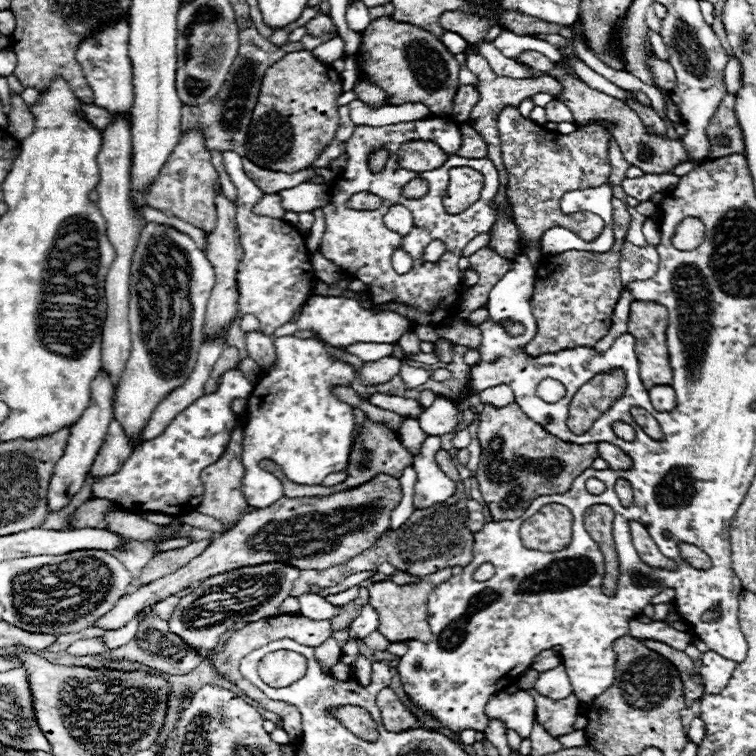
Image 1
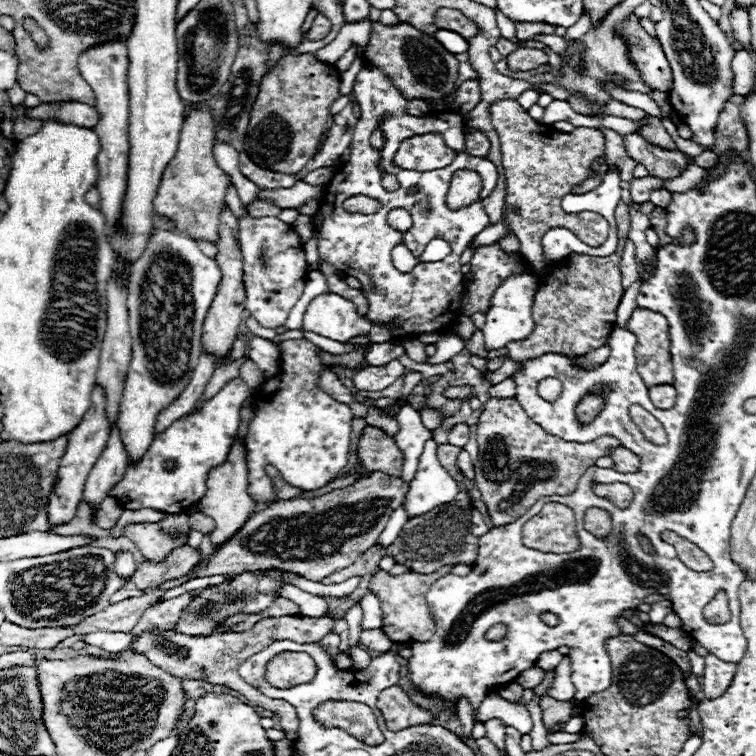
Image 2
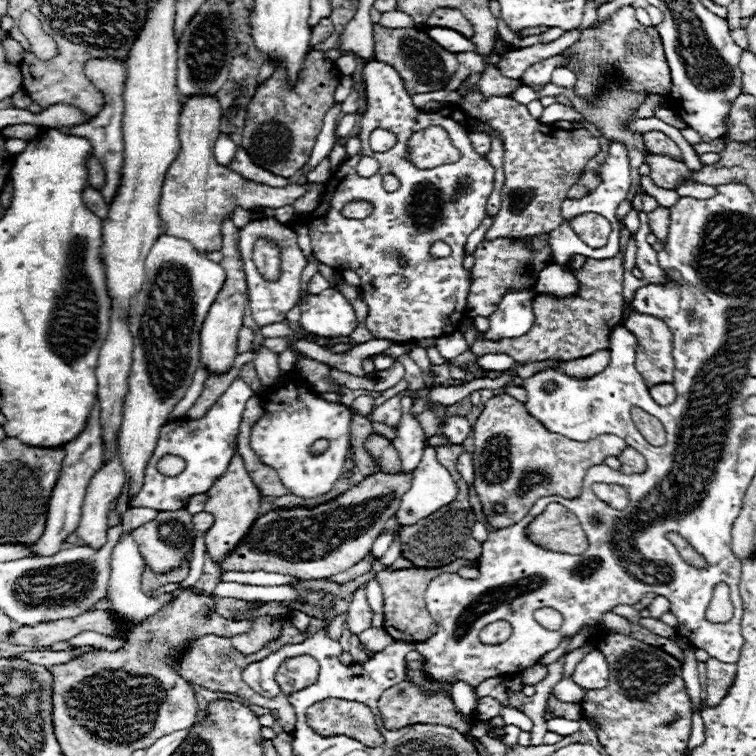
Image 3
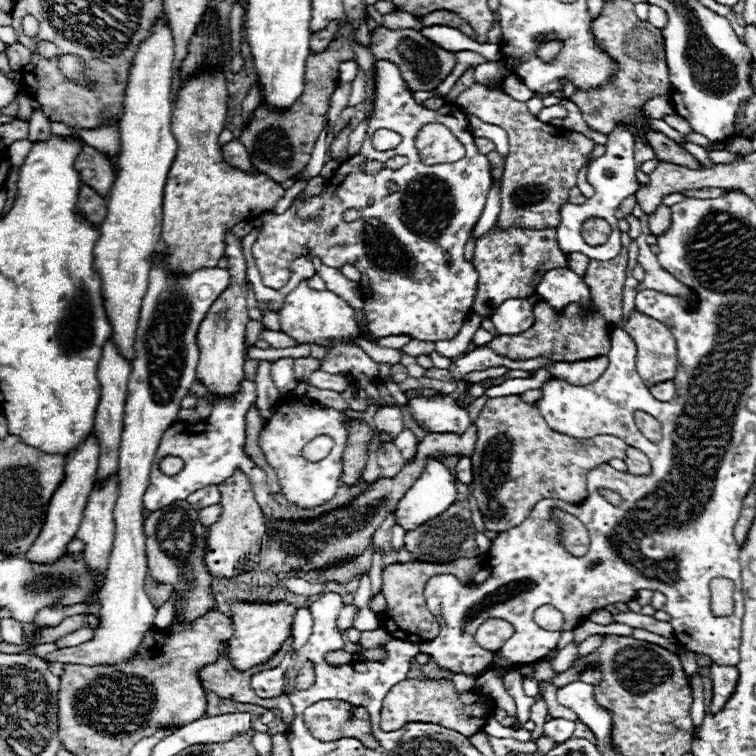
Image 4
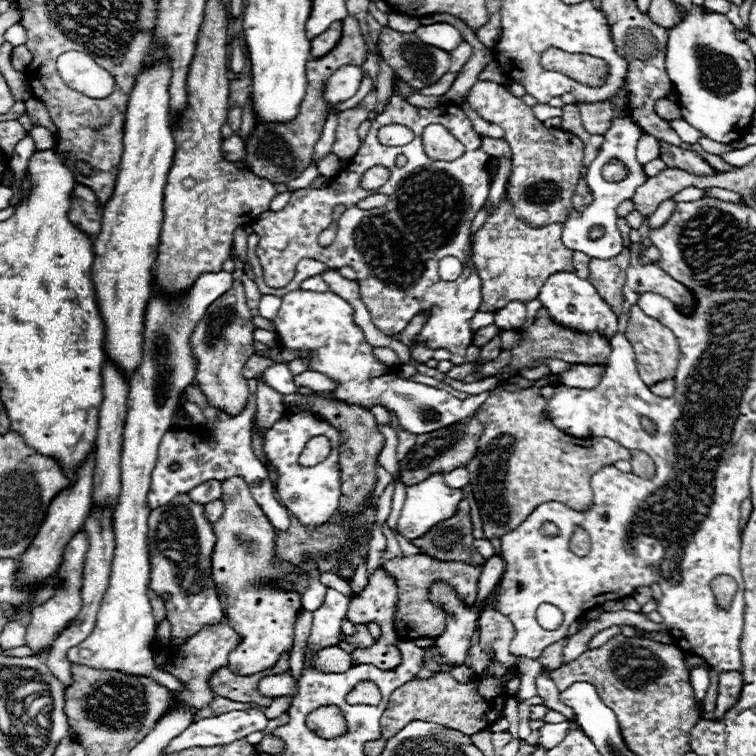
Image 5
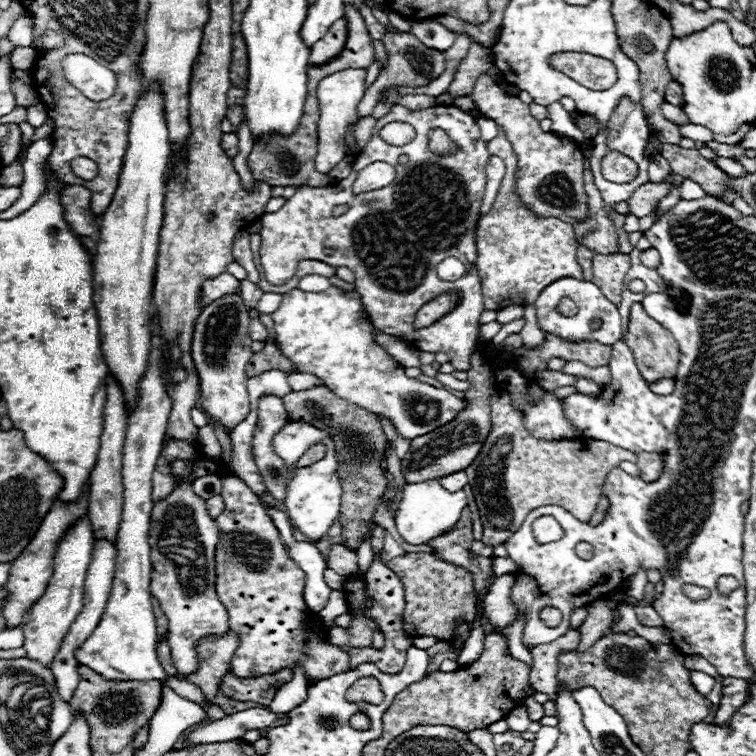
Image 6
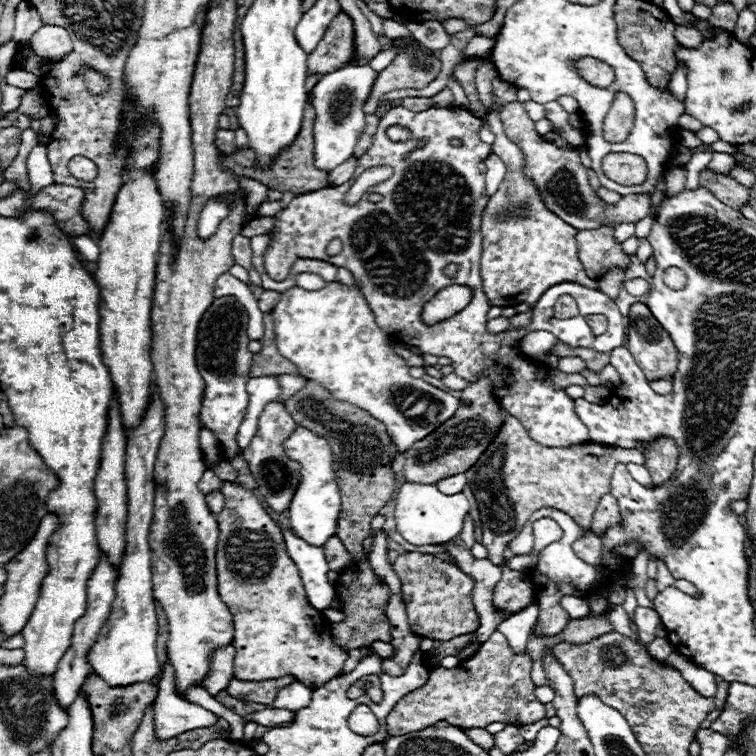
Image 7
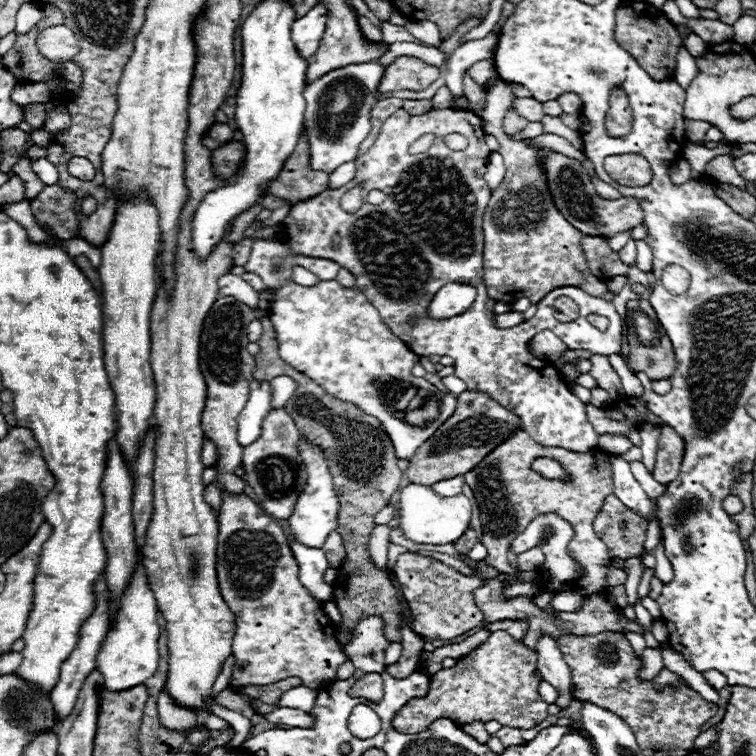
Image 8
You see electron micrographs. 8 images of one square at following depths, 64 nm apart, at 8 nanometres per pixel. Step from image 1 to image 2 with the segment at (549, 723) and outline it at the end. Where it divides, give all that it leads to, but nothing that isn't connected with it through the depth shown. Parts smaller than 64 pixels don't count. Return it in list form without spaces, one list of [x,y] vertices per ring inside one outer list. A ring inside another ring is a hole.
[[[544,696],[540,700],[540,706],[542,706],[542,718],[544,718],[544,724],[550,732],[556,732],[556,724],[558,722],[564,722],[564,720],[570,720],[572,716],[572,702],[558,702],[550,696]]]

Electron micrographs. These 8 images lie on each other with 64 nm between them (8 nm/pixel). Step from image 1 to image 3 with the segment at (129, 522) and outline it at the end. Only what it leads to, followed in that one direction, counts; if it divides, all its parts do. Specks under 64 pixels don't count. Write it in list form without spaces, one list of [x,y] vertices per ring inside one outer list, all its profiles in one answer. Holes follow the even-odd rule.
[[[182,508],[178,512],[158,512],[158,516],[152,522],[136,528],[134,536],[142,546],[142,556],[146,564],[156,574],[168,574],[174,568],[178,568],[184,558],[192,558],[192,546],[198,532],[192,526],[192,514]]]

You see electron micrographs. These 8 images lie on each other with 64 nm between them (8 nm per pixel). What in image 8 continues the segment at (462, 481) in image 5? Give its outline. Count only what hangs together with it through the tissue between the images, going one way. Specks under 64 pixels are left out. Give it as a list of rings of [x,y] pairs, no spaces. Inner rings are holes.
[[[454,476],[450,480],[440,480],[430,488],[434,488],[434,492],[438,492],[440,496],[456,496],[462,492],[462,486],[464,486],[464,476]]]

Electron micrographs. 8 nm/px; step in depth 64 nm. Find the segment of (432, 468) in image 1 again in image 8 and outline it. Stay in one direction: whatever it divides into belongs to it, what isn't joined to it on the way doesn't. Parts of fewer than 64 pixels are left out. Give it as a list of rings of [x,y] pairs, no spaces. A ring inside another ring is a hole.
[[[410,484],[400,490],[400,502],[398,502],[398,514],[400,514],[400,528],[406,538],[422,544],[448,544],[458,540],[472,520],[472,504],[464,494],[444,498],[432,492],[430,486],[422,484]],[[420,504],[420,506],[416,506]],[[430,504],[430,506],[426,506]]]

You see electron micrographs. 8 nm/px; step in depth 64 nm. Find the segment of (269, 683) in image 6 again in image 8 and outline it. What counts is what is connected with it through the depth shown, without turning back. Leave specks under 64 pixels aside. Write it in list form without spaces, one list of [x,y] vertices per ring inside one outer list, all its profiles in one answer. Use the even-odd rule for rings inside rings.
[[[286,678],[286,680],[280,680],[280,682],[270,684],[270,686],[242,686],[242,688],[234,688],[234,690],[244,692],[244,694],[248,694],[260,702],[266,702],[266,704],[278,704],[280,696],[294,686],[302,686],[302,680]]]

